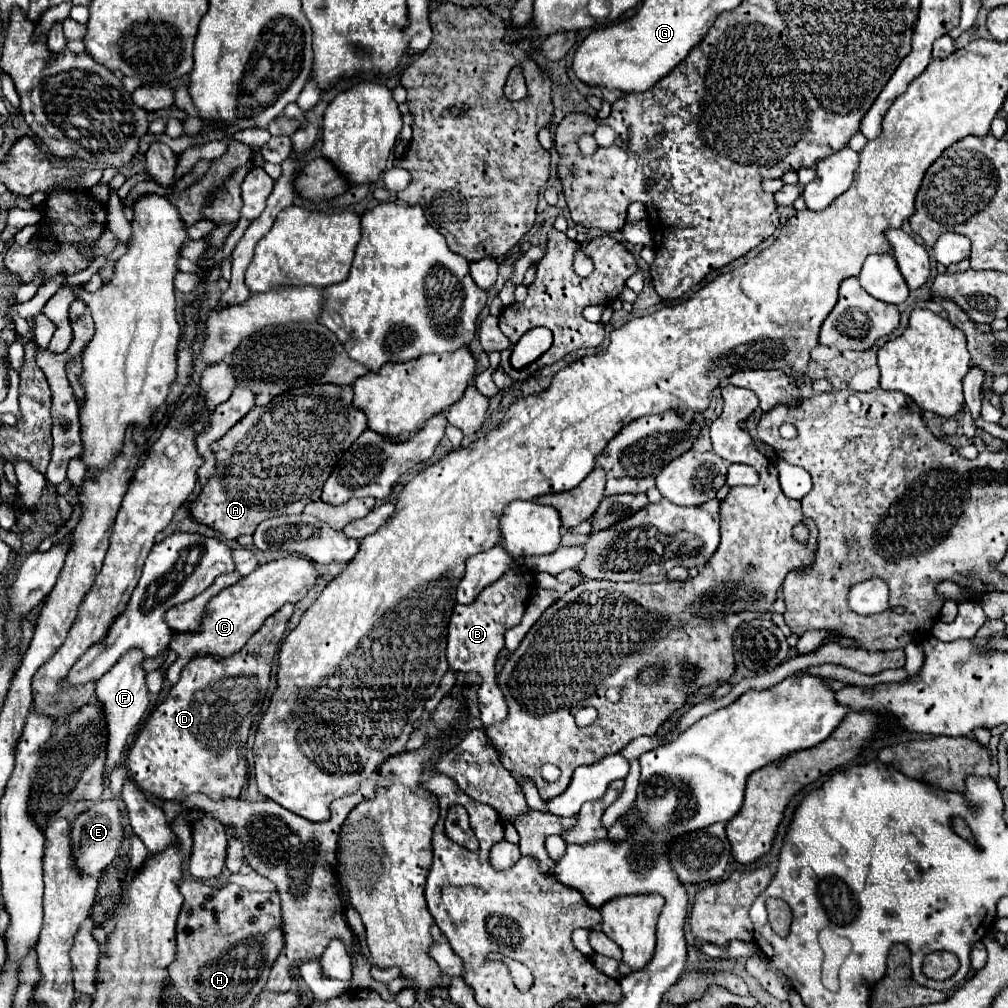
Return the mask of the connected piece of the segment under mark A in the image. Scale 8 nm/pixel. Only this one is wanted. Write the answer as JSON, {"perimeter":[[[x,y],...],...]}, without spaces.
{"perimeter":[[[334,384],[312,386],[306,394],[294,394],[290,400],[278,396],[266,406],[252,408],[238,426],[232,426],[222,440],[210,444],[216,456],[216,472],[204,484],[200,496],[190,502],[192,520],[210,526],[228,540],[236,540],[244,534],[254,534],[256,526],[274,516],[300,514],[312,500],[320,500],[322,486],[334,470],[342,452],[366,430],[366,416],[352,408],[352,386],[338,388]]]}

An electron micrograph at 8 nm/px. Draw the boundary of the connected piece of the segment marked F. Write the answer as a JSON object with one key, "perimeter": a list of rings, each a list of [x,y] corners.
{"perimeter":[[[138,650],[126,652],[114,664],[114,668],[110,668],[96,684],[96,702],[102,704],[102,712],[106,716],[106,728],[108,728],[104,774],[110,774],[120,764],[120,758],[126,748],[126,740],[138,728],[138,724],[148,708],[148,690],[146,690],[146,680],[144,680],[146,672],[140,666],[142,660],[144,660],[142,652],[138,652]]]}

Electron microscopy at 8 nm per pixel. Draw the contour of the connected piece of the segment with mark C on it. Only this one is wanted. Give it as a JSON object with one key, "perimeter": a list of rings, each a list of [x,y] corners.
{"perimeter":[[[290,556],[268,564],[260,564],[252,574],[244,576],[238,584],[222,590],[214,600],[210,600],[200,632],[172,636],[170,650],[178,654],[178,660],[172,663],[172,666],[168,666],[166,680],[170,684],[176,684],[180,678],[180,670],[186,666],[186,662],[194,658],[194,652],[202,652],[202,656],[204,654],[230,656],[232,652],[238,652],[250,638],[250,634],[256,632],[268,616],[278,612],[288,602],[296,604],[298,600],[302,600],[314,586],[314,582],[316,582],[316,568],[310,560],[302,556]]]}

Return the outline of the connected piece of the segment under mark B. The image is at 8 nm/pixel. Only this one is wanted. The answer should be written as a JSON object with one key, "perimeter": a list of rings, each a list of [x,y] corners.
{"perimeter":[[[524,566],[510,568],[496,584],[490,584],[484,588],[484,592],[478,596],[478,600],[470,606],[456,604],[450,626],[448,626],[448,646],[446,646],[446,658],[448,664],[458,672],[478,672],[482,676],[482,686],[478,690],[478,706],[480,706],[480,720],[484,726],[502,722],[508,714],[506,700],[496,684],[496,672],[494,662],[500,650],[504,648],[504,632],[516,624],[520,624],[524,610],[528,606],[528,598],[532,594],[534,574],[526,570]]]}

